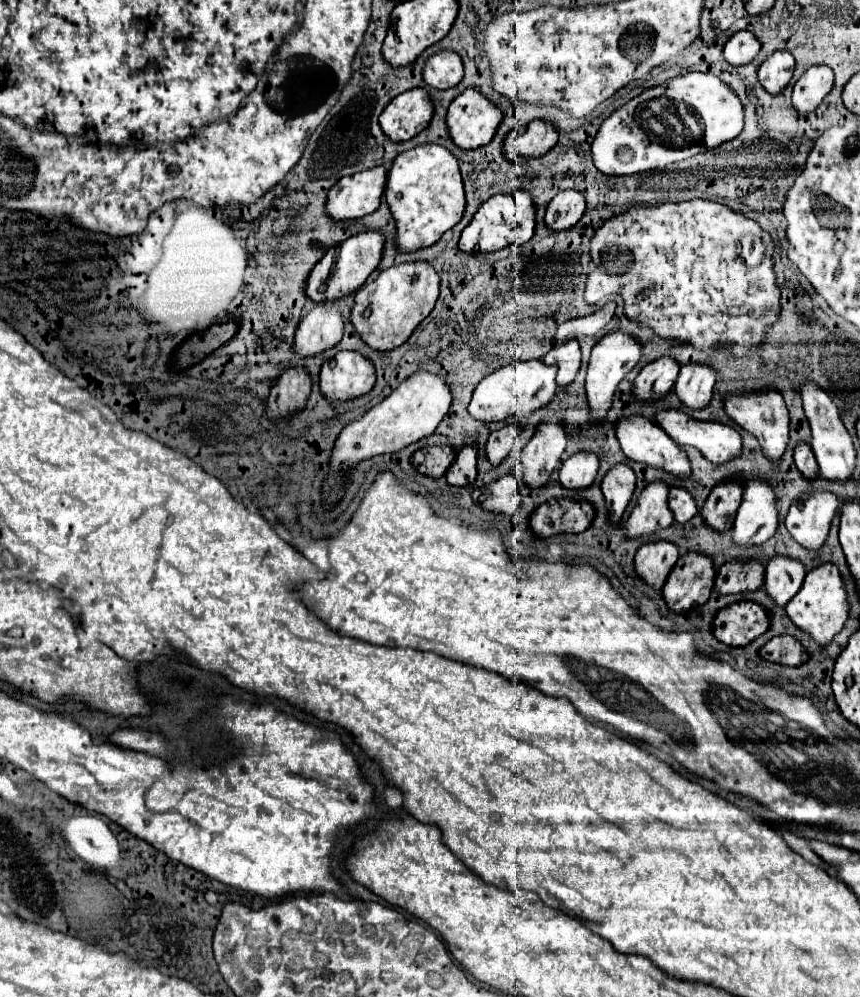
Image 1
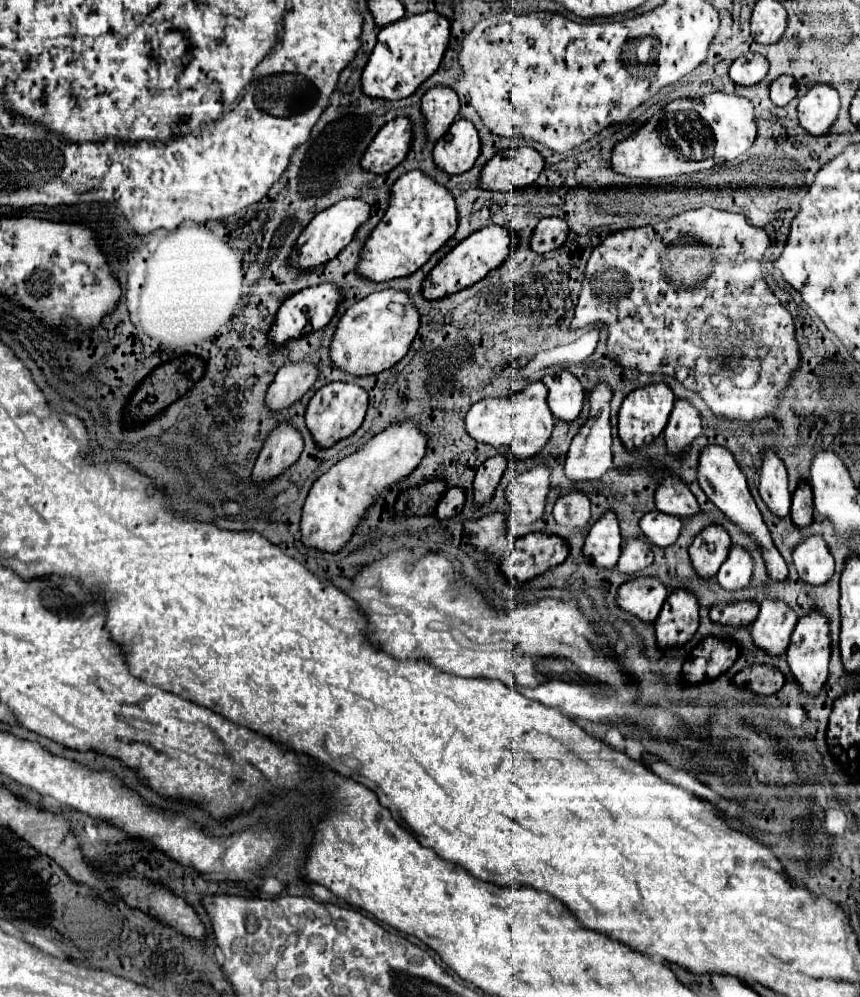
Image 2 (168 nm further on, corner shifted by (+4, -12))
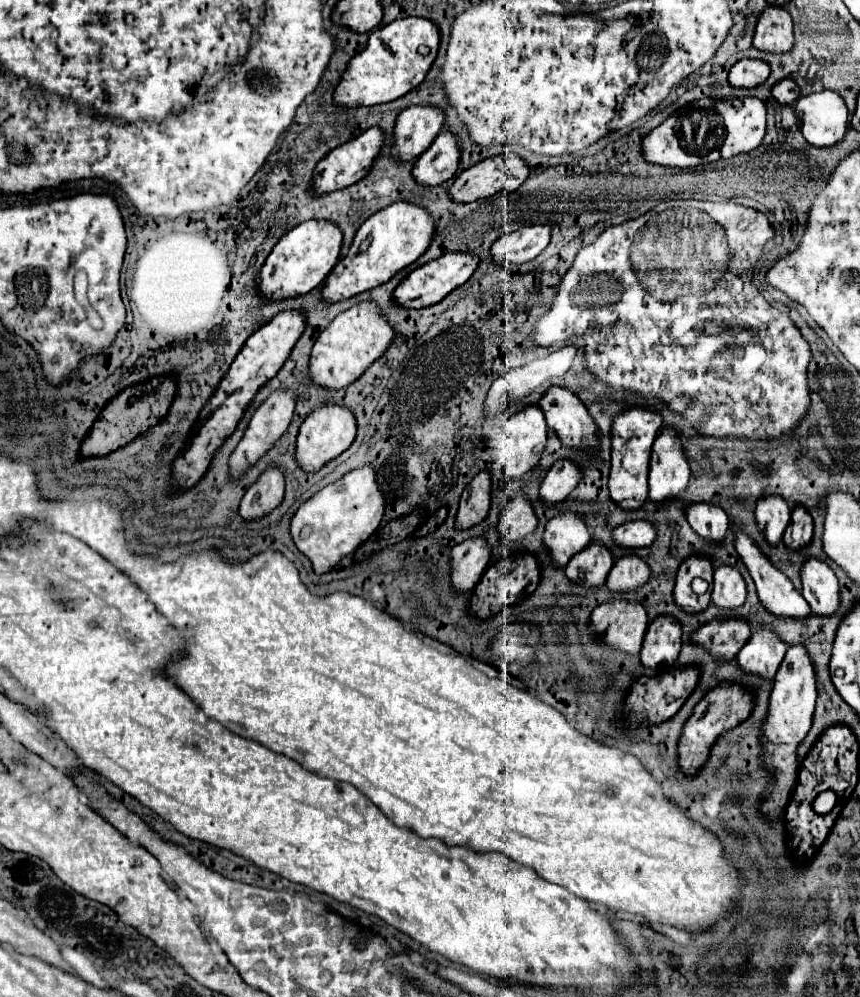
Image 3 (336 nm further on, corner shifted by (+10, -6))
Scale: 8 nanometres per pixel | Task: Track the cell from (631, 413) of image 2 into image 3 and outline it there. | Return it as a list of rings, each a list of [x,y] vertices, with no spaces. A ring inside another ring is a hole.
[[[629,407],[621,411],[611,427],[611,499],[623,509],[637,509],[647,499],[647,473],[649,473],[649,455],[651,445],[661,429],[663,419],[659,411],[647,407]]]

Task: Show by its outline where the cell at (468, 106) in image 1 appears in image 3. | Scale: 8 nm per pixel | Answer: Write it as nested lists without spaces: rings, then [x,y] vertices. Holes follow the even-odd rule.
[[[441,131],[431,147],[415,161],[415,179],[421,185],[439,185],[455,177],[459,169],[461,147],[453,131]]]

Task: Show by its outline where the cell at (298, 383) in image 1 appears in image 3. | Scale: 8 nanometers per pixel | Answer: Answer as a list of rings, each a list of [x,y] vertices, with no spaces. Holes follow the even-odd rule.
[[[269,465],[259,479],[245,491],[241,505],[239,505],[239,515],[243,519],[259,519],[273,511],[285,491],[285,481],[283,481],[283,471],[277,465]]]

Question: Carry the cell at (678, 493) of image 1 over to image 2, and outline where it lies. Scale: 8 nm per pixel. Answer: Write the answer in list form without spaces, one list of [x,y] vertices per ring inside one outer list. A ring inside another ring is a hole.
[[[651,511],[639,521],[639,527],[641,527],[641,535],[649,543],[659,547],[669,547],[679,537],[681,519],[675,515],[665,515],[661,511]]]

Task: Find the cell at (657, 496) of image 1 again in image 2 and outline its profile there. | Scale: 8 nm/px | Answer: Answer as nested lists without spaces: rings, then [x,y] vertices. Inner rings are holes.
[[[635,539],[623,547],[617,569],[621,573],[635,573],[635,571],[643,571],[651,563],[653,563],[653,553],[649,549],[649,543],[645,539]]]

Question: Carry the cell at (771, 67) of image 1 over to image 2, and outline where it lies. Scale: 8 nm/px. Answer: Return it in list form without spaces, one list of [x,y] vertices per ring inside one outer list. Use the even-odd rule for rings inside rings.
[[[781,75],[771,83],[771,101],[775,105],[787,105],[797,95],[797,83],[789,75]]]

